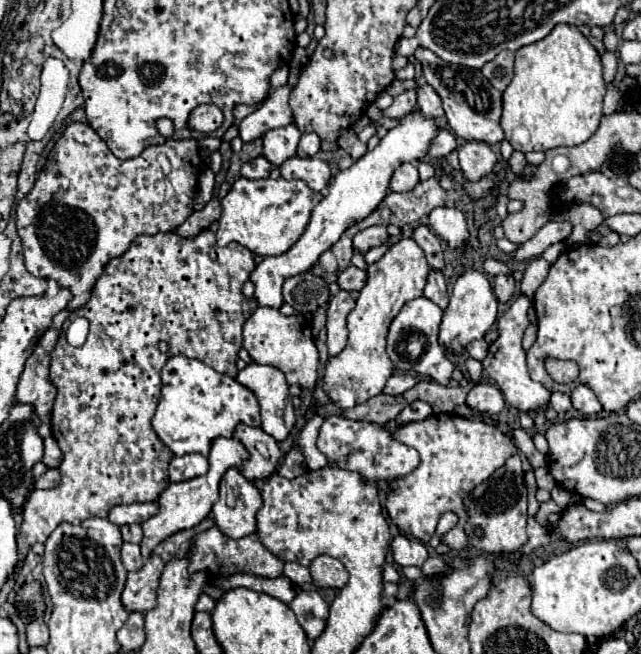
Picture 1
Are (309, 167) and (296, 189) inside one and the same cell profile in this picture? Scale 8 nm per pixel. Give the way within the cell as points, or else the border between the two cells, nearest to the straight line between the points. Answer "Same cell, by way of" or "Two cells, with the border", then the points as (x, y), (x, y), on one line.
Two cells, with the border (281, 177), (283, 177), (283, 179), (288, 180), (302, 179), (313, 191), (324, 193)

